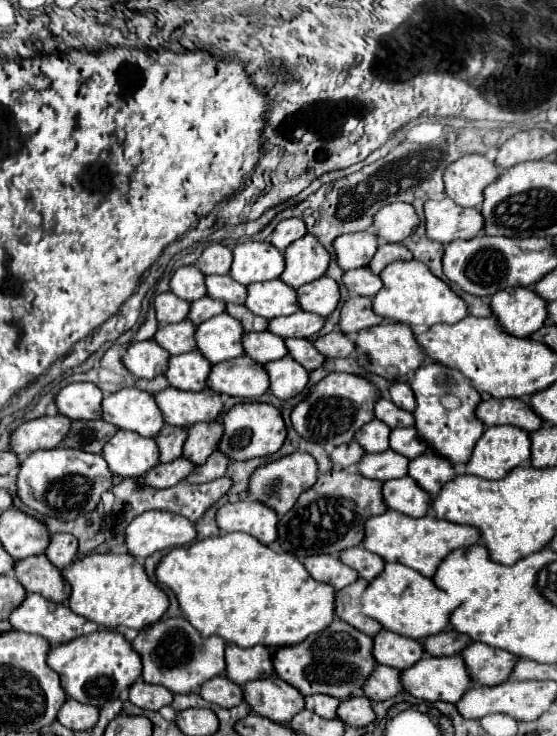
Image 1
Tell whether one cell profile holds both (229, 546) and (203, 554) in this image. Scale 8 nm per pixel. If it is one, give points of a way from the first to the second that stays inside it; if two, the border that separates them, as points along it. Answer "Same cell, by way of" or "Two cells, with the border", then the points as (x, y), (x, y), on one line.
Same cell, by way of (214, 548)

